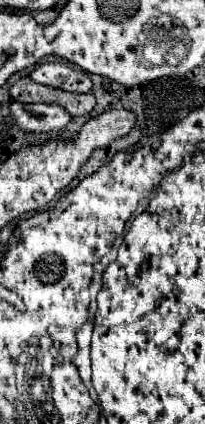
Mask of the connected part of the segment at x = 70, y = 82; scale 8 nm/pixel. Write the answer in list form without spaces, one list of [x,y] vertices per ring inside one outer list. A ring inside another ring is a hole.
[[[43,63],[35,71],[31,71],[29,77],[37,83],[61,87],[65,91],[75,91],[75,93],[91,91],[91,79],[87,77],[87,73],[63,63]]]

